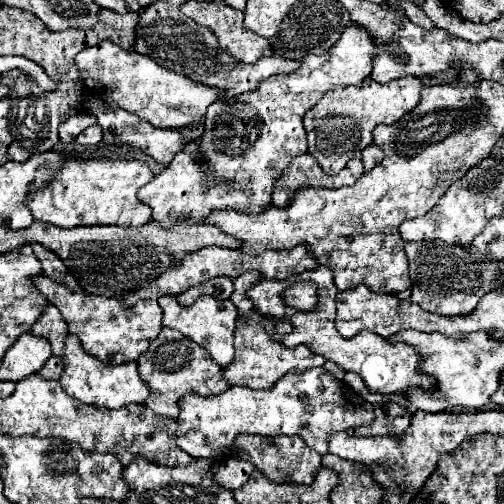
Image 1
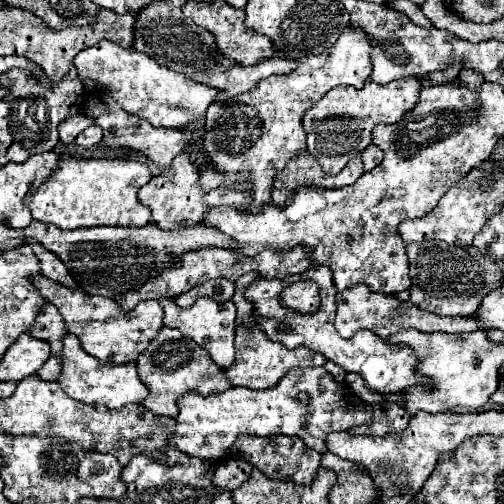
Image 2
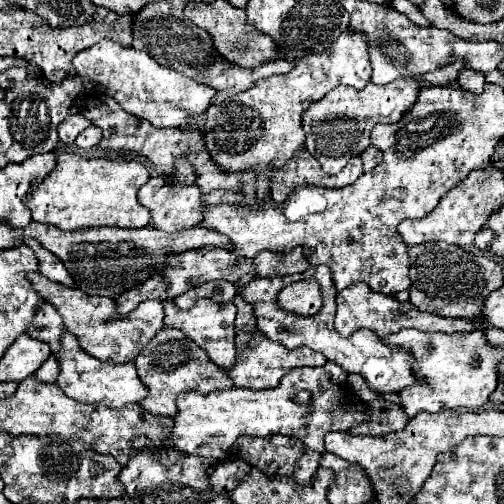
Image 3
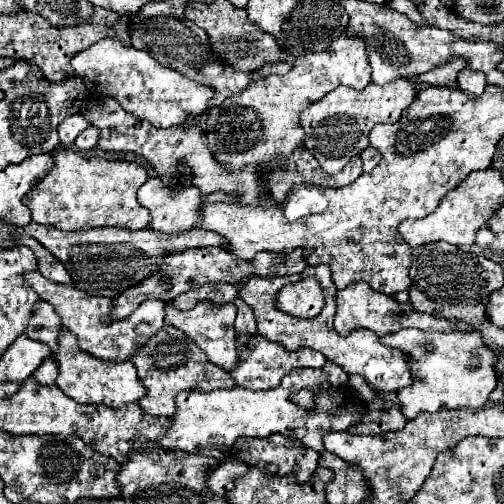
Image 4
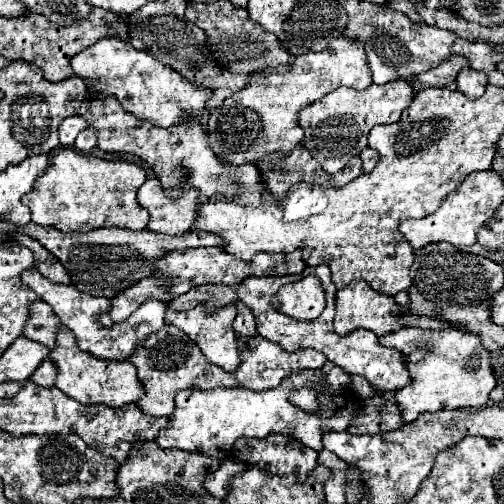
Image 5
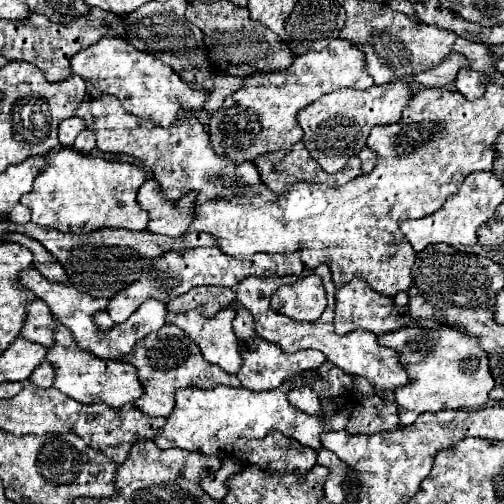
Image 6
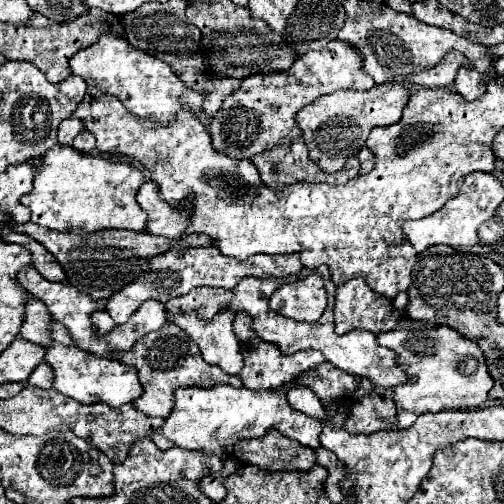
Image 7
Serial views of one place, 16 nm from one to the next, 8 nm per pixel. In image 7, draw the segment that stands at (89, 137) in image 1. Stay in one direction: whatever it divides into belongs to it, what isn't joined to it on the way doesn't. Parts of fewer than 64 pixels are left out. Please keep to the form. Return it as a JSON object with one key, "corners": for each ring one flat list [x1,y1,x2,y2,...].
{"corners":[[80,132,78,136,76,136,76,140,74,140,74,144,72,144,76,150,80,150,80,152,90,152,90,150,94,150,96,148,96,138,94,138,94,134,92,132]]}

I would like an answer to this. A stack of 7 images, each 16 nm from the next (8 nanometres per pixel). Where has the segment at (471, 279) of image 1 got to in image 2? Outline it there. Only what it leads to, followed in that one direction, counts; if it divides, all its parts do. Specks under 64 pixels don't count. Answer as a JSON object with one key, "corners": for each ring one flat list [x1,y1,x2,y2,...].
{"corners":[[426,241,406,244,406,252,410,258,412,278,410,300,422,310,442,316,470,316,478,308,480,300,502,284,502,270,496,262,476,262,474,256,464,248,443,241]]}

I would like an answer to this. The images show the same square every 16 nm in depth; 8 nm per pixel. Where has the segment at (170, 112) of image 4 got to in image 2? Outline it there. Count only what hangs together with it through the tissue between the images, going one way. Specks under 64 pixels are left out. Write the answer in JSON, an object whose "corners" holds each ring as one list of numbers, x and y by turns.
{"corners":[[100,40,96,46,78,52,74,64,86,90,112,96,120,108,148,120,156,128,186,128,200,120,218,96,216,88,196,84,194,80,156,64,148,54,120,48,110,40]]}

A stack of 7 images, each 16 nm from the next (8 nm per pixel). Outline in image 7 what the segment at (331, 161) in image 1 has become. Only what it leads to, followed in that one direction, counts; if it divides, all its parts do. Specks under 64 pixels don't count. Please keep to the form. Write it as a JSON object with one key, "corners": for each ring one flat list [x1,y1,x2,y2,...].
{"corners":[[400,82,372,86,364,92,336,90,332,94,320,96,296,114,296,122,304,132,304,144,308,148,308,154,312,156,312,160,318,162,324,172,338,172,340,168,344,168,350,156,356,156,364,148,368,132,374,126,388,126,400,120,408,98,410,92]]}

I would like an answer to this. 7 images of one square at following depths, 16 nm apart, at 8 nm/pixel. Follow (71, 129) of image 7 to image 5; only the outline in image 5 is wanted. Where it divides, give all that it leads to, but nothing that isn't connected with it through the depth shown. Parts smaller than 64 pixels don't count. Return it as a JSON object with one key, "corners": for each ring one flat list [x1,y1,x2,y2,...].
{"corners":[[70,116,66,118,60,128,58,128,58,134,60,134,60,144,64,146,72,146,76,136,88,128,88,122,84,120,84,116]]}

